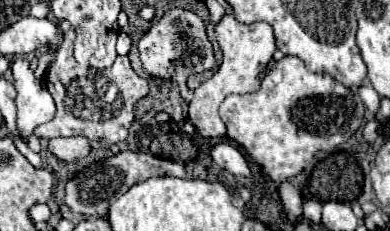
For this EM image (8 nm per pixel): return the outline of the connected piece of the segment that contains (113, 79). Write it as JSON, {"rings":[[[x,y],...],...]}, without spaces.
{"rings":[[[74,28],[64,34],[64,42],[56,50],[54,60],[46,72],[46,86],[50,88],[58,112],[54,120],[36,128],[35,135],[49,140],[57,137],[84,136],[90,140],[92,148],[110,148],[116,142],[124,142],[134,120],[132,106],[144,96],[142,88],[148,88],[148,82],[132,70],[128,56],[118,56],[108,70],[88,72],[74,60],[72,46]]]}

